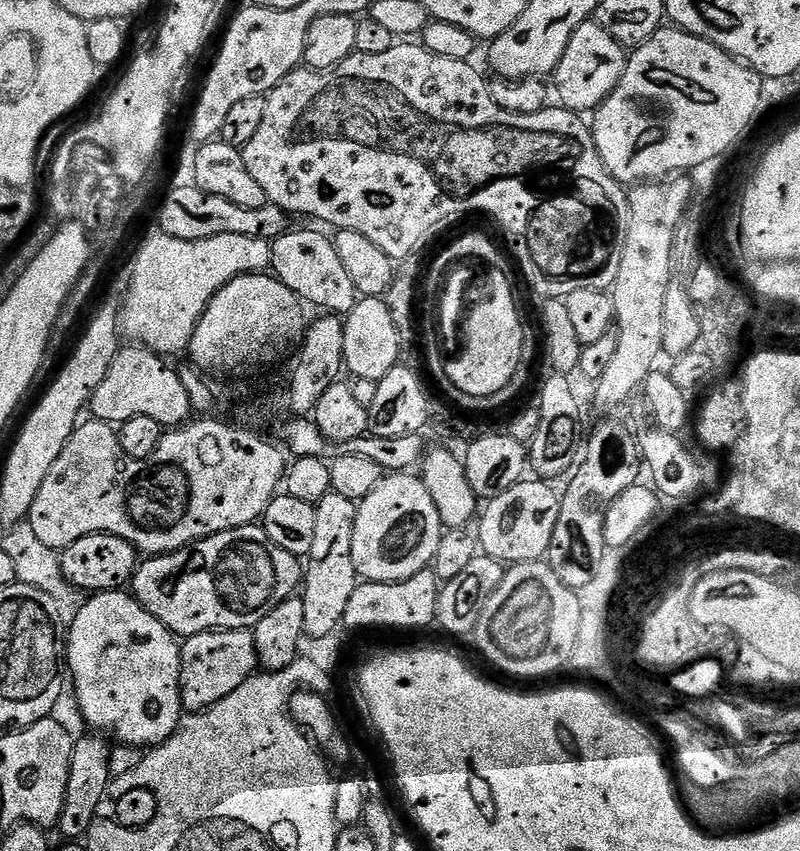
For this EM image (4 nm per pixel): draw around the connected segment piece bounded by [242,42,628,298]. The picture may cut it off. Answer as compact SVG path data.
M398 42L393 48L386 50L386 54L362 54L355 51L352 55L347 56L341 64L328 69L327 72L318 72L315 68L307 66L298 67L290 74L286 74L286 78L282 78L282 82L278 82L278 86L274 86L271 92L267 93L266 114L262 118L262 126L255 132L254 138L250 138L250 142L246 142L246 146L242 150L246 170L250 170L250 175L258 181L258 186L262 186L262 190L266 190L268 202L278 206L285 214L292 215L293 212L296 216L313 216L314 219L321 220L324 224L333 224L333 229L354 230L365 238L370 238L370 242L374 242L374 246L378 246L378 250L386 250L386 254L393 262L402 261L408 256L416 256L419 253L419 248L426 247L428 240L434 239L439 234L440 228L446 227L455 216L464 216L467 212L485 212L486 215L493 216L508 231L509 238L516 243L516 260L520 263L520 268L524 271L529 286L537 292L538 297L566 298L570 294L574 294L574 290L598 290L603 292L611 289L614 278L618 278L618 266L622 266L622 246L626 242L626 222L628 221L628 194L625 185L619 184L606 170L606 166L596 149L596 143L589 125L585 121L583 124L580 121L583 119L577 113L563 106L549 106L534 114L514 114L510 110L502 110L502 106L498 106L498 102L494 102L489 81L487 79L484 81L483 74L474 65L475 63L459 60L458 58L442 58L442 54L434 54L430 50L426 50L423 43L420 42Z

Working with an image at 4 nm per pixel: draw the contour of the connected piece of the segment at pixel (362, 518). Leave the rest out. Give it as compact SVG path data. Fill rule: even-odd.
M388 474L364 500L359 501L354 522L354 566L357 577L368 582L402 582L414 574L425 571L431 565L434 554L438 550L438 542L442 535L442 525L438 506L434 506L434 498L430 498L430 490L426 490L423 479L416 474Z

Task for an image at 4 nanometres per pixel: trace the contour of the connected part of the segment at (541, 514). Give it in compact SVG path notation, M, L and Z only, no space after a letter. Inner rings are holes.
M525 478L487 501L478 516L479 551L508 566L543 561L550 550L550 538L554 535L554 526L558 526L560 513L561 493L552 488L555 487L547 480Z

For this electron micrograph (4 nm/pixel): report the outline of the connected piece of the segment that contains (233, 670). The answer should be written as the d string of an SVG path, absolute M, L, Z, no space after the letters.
M222 630L221 632L203 632L187 637L180 644L180 702L183 711L188 714L204 712L210 706L222 702L226 694L234 694L257 671L256 647L251 631Z

